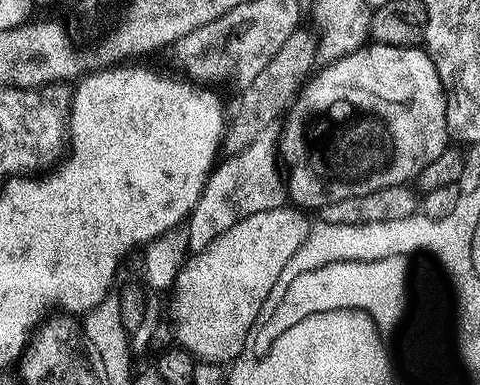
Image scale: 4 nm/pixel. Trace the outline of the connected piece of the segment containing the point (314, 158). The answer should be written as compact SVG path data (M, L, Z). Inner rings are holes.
M370 42L322 67L294 97L278 132L277 154L284 169L286 195L291 205L302 210L320 210L331 200L372 194L372 190L384 190L384 186L410 184L417 181L428 162L440 158L448 146L446 97L434 63L421 47L397 48ZM330 96L338 107L331 112ZM330 116L334 120L342 119L342 125L331 136Z

